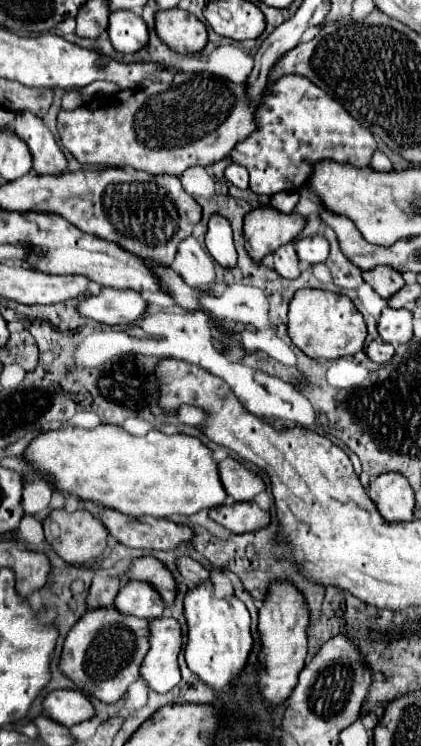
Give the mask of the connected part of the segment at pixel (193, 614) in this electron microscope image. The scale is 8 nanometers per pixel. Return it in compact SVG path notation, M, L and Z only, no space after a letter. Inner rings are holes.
M206 579L188 589L184 595L184 617L188 623L188 641L184 649L186 663L214 691L222 691L242 671L252 649L250 613L246 605L234 595L218 599L212 579Z

